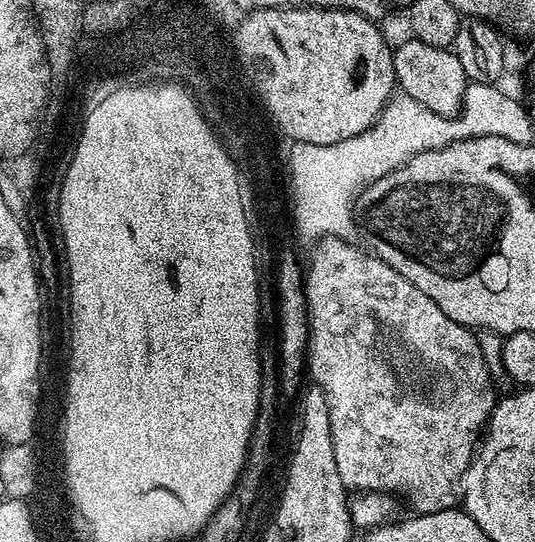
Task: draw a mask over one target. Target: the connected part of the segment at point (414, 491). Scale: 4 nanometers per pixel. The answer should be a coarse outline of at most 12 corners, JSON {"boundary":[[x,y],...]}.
{"boundary":[[347,238],[306,369],[351,492],[454,510],[497,393],[476,335]]}

